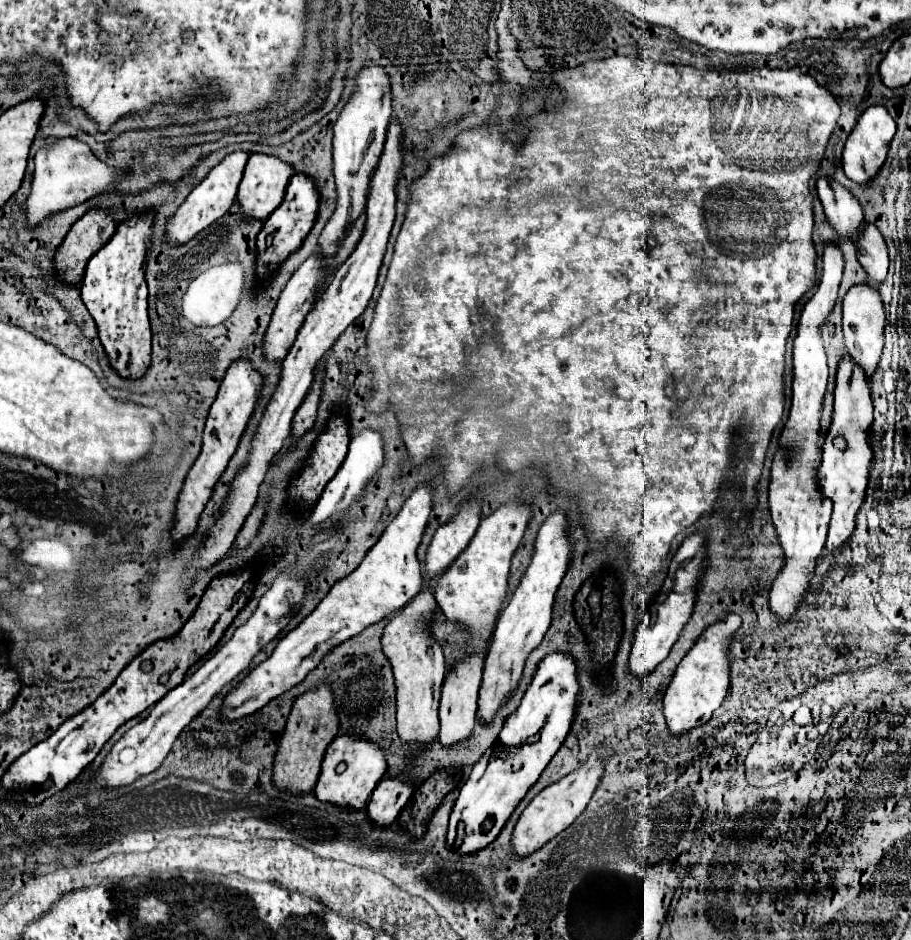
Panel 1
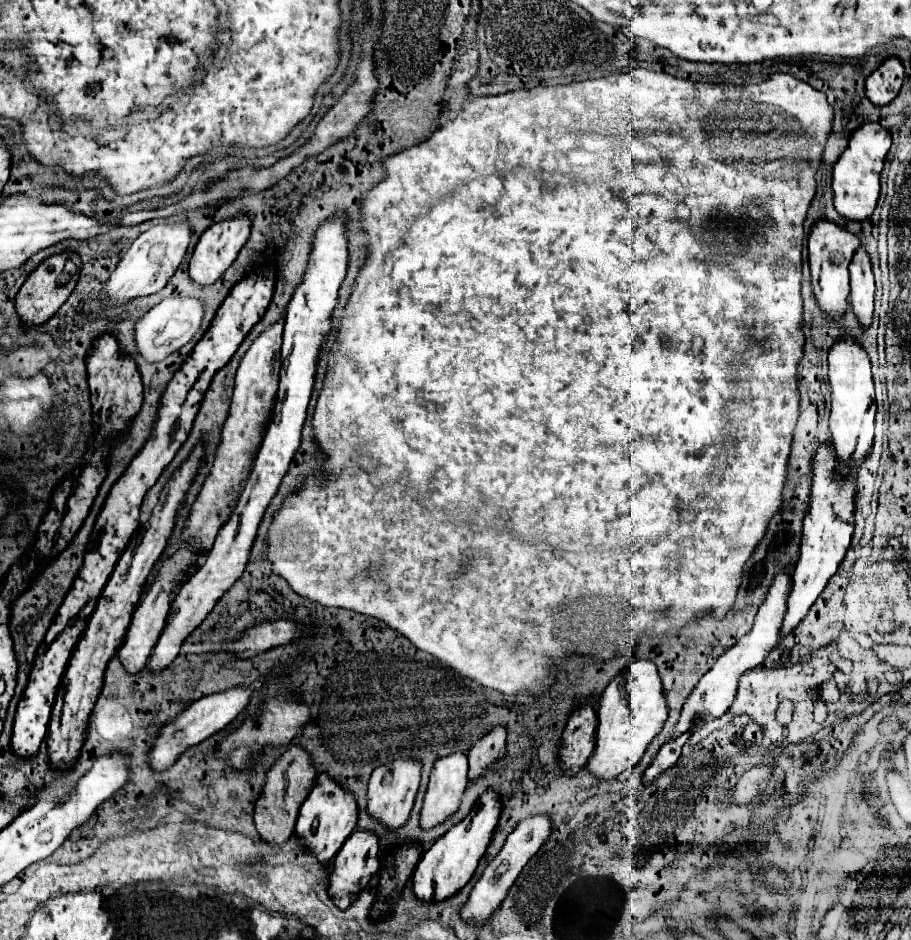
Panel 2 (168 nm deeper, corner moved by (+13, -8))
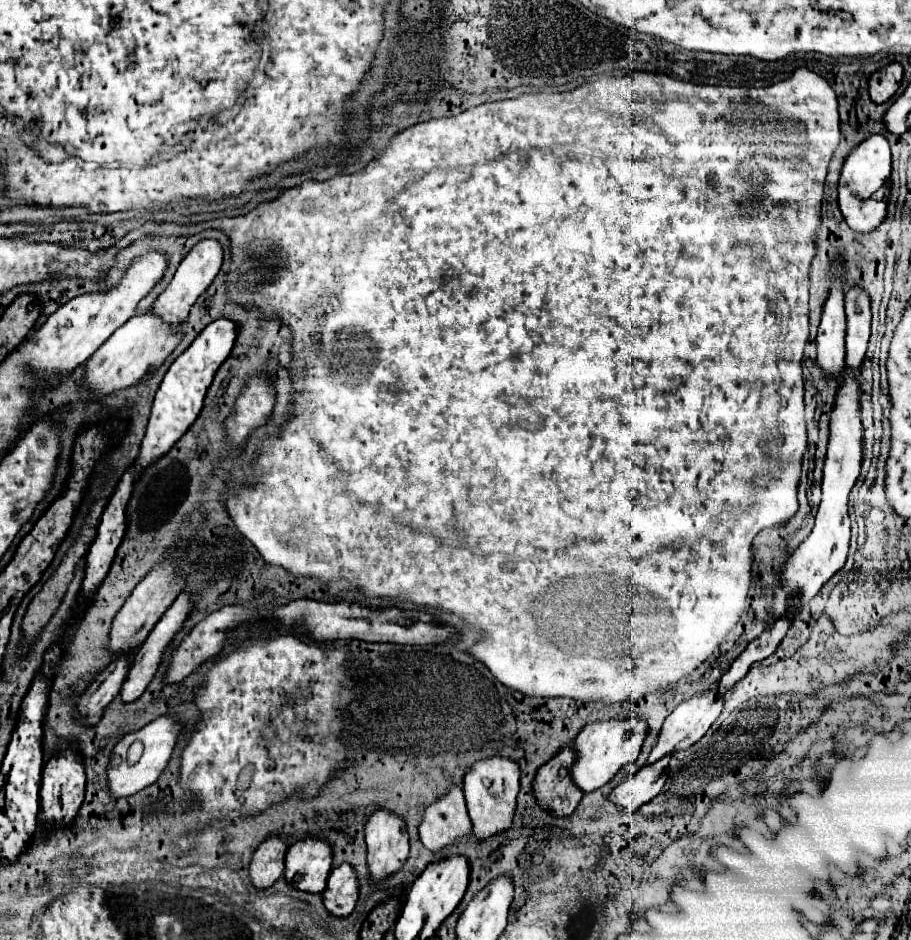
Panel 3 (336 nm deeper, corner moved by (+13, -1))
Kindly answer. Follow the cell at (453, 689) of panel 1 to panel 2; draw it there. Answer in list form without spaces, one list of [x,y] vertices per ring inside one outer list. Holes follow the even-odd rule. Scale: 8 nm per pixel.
[[[454,751],[446,757],[438,757],[430,785],[422,807],[422,827],[434,827],[450,817],[460,803],[464,787],[468,783],[468,759],[464,753]]]

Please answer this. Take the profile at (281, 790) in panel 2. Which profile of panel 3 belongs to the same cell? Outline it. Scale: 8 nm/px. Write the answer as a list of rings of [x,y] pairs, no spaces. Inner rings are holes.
[[[268,838],[258,846],[250,862],[250,882],[254,888],[270,888],[282,876],[286,848],[280,838]]]

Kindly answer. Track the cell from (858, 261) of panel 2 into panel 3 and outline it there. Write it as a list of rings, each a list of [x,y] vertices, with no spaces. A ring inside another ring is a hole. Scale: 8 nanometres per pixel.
[[[850,288],[844,296],[846,310],[846,366],[860,368],[870,336],[870,298],[862,288]]]

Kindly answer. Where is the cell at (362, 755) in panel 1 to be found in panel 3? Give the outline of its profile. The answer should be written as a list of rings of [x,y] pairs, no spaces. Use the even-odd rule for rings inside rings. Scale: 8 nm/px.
[[[296,842],[286,852],[284,878],[302,892],[320,894],[332,870],[332,850],[322,842]]]

